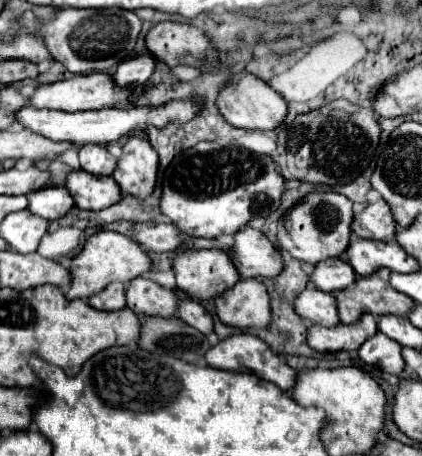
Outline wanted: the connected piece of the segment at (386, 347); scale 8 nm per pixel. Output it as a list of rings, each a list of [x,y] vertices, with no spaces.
[[[375,333],[373,337],[369,337],[357,349],[357,355],[363,363],[379,367],[387,373],[401,373],[405,365],[401,357],[401,347],[393,339],[387,339],[383,333]]]

